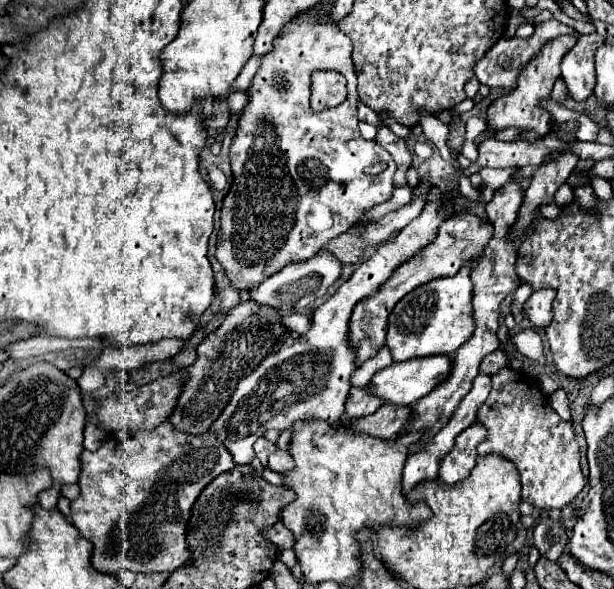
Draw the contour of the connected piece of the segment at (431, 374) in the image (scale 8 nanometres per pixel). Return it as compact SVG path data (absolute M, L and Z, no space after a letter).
M423 357L421 361L403 361L403 363L391 363L385 369L379 369L371 381L365 385L365 391L373 397L379 397L383 403L391 405L413 405L427 393L435 389L435 385L441 383L449 375L451 361L449 357Z

